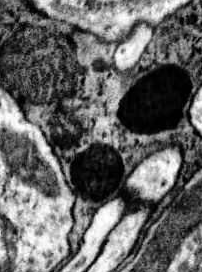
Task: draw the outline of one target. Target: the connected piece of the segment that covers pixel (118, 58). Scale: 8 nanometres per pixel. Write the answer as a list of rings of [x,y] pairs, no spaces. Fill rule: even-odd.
[[[147,24],[135,26],[135,32],[127,40],[123,40],[115,50],[115,70],[119,74],[129,74],[141,60],[141,54],[145,52],[151,38],[153,32]]]

